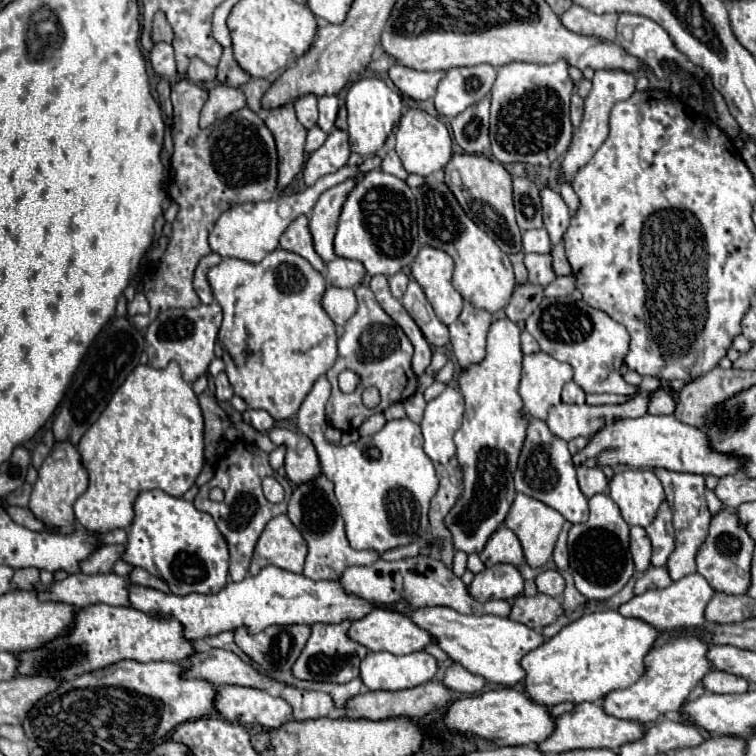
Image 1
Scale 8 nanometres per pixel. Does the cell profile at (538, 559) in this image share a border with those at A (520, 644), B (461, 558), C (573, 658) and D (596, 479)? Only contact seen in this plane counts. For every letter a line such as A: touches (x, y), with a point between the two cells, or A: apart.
A: apart
B: apart
C: apart
D: apart

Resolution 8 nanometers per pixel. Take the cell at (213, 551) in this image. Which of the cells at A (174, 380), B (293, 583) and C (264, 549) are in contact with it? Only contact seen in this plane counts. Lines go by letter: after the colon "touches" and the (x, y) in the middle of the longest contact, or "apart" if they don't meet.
A: touches (147, 490)
B: touches (198, 593)
C: apart

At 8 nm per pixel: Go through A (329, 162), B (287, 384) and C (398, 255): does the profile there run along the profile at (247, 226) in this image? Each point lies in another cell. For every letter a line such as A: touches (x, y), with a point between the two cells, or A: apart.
A: touches (325, 176)
B: touches (248, 260)
C: touches (369, 170)

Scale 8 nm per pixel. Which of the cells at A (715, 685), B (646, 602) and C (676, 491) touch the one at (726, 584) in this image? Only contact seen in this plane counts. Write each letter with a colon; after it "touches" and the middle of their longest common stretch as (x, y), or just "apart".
A: apart
B: touches (706, 580)
C: touches (701, 543)

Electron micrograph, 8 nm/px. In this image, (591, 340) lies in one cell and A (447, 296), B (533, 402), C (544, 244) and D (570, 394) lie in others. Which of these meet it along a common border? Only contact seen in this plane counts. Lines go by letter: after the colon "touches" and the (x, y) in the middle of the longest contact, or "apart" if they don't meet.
A: apart
B: touches (559, 360)
C: apart
D: touches (579, 386)

